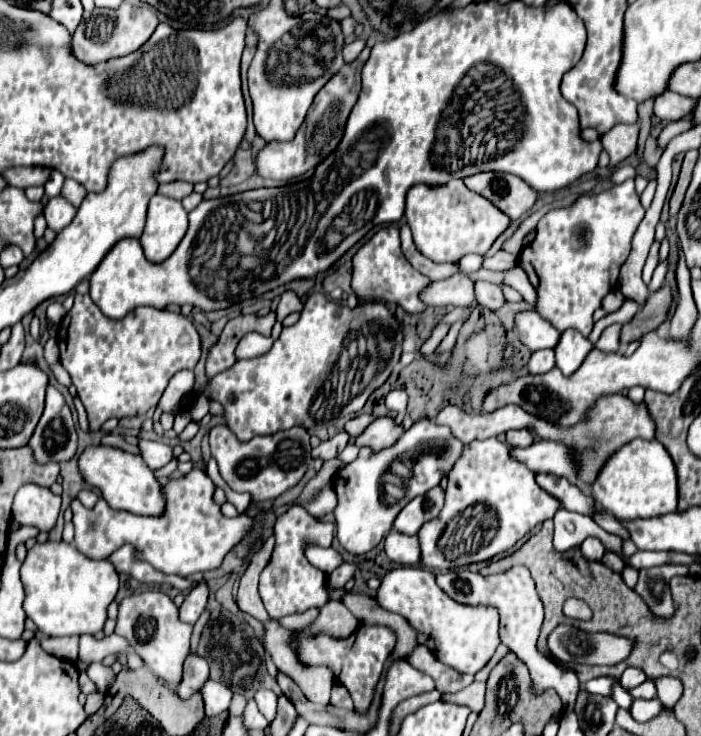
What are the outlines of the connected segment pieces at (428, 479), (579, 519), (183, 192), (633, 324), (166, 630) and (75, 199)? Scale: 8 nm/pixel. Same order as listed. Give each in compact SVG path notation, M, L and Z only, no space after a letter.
M422 416L408 428L392 446L378 452L362 448L358 458L334 476L338 506L334 510L338 540L350 554L366 554L390 530L394 516L408 504L410 498L426 494L438 486L448 468L462 456L464 444L450 432L448 426L438 426L428 416Z
M560 508L558 514L554 516L554 536L553 545L558 552L566 552L578 544L582 544L588 536L596 536L602 540L606 550L616 552L622 557L622 540L616 534L606 532L600 528L590 516L570 512Z
M176 180L176 182L170 182L170 184L160 184L160 188L158 188L158 194L164 194L164 196L170 196L170 198L174 198L174 200L182 200L184 196L188 196L190 192L192 192L192 184L190 182L180 182L180 180Z
M662 286L658 292L652 292L646 300L646 304L640 308L640 312L622 326L620 332L620 350L624 350L630 342L640 340L650 330L656 330L668 314L672 302L672 292L668 286Z
M142 592L124 598L118 604L118 620L116 634L124 636L136 650L136 654L144 660L146 668L150 668L158 680L176 688L182 678L182 664L190 652L190 634L192 626L184 624L178 618L178 606L164 592Z
M66 178L64 180L64 186L62 186L62 192L60 192L66 200L70 200L76 208L82 204L82 200L84 200L84 196L86 196L86 190L76 182L76 180L72 180L72 178Z

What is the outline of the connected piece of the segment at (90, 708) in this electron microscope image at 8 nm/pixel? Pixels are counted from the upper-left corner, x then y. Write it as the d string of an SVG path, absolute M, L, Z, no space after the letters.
M96 690L96 692L87 695L85 703L85 711L88 715L94 714L100 706L102 706L105 694L108 690Z

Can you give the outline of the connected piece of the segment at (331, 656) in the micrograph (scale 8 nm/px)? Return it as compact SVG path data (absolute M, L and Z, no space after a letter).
M358 626L356 632L346 640L330 636L310 636L298 642L298 658L304 664L326 664L332 668L336 680L352 694L356 710L366 710L372 702L376 682L384 670L384 664L394 648L394 634L384 626Z

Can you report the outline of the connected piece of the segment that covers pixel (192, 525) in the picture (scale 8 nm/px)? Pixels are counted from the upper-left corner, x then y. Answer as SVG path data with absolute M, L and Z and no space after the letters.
M198 468L182 478L172 478L162 486L164 512L160 516L140 516L124 510L112 510L106 500L98 500L94 508L84 508L78 500L72 500L70 508L74 512L74 544L88 558L108 558L120 546L130 544L136 558L152 564L156 570L176 576L190 576L196 572L208 572L222 564L226 554L242 542L242 538L252 530L254 520L238 514L236 518L226 518L220 506L214 502L216 486Z

